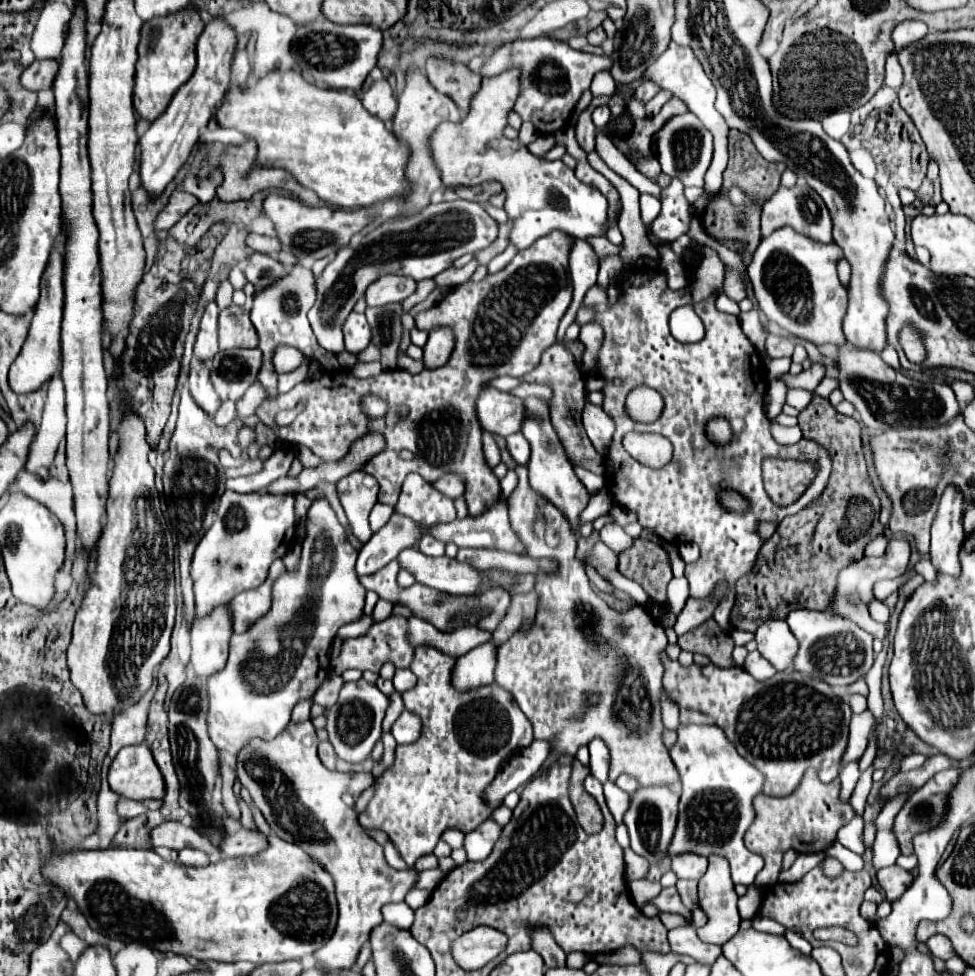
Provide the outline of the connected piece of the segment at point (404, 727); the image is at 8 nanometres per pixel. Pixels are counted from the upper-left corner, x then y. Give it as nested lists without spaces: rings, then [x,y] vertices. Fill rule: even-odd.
[[[404,710],[392,726],[392,736],[396,738],[398,744],[410,744],[410,742],[418,740],[420,730],[422,730],[422,722],[418,720],[418,716]]]

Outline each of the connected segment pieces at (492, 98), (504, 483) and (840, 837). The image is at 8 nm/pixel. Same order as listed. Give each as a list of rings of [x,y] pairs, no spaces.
[[[520,68],[482,78],[480,90],[470,100],[470,110],[460,122],[442,122],[430,136],[430,154],[446,188],[500,182],[506,193],[504,209],[514,220],[510,244],[528,248],[552,230],[574,238],[602,236],[608,202],[596,188],[582,184],[562,160],[534,156],[518,140],[508,140],[504,128],[520,88]]]
[[[508,470],[508,474],[500,480],[502,496],[504,496],[504,498],[508,498],[508,494],[516,488],[516,484],[518,484],[518,474],[516,474],[516,470]]]
[[[854,816],[852,822],[842,827],[838,833],[836,840],[852,852],[856,854],[864,854],[864,844],[862,844],[862,816]]]

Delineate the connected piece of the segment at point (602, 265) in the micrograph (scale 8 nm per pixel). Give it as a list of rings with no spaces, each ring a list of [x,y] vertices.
[[[618,255],[608,256],[599,262],[599,271],[597,276],[597,284],[607,291],[610,279],[621,272],[624,263]]]

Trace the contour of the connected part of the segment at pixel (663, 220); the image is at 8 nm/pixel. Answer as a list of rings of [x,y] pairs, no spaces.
[[[672,180],[668,188],[664,188],[662,210],[650,224],[650,232],[660,242],[674,242],[676,238],[686,234],[689,229],[691,216],[690,204],[682,196],[682,182]]]

